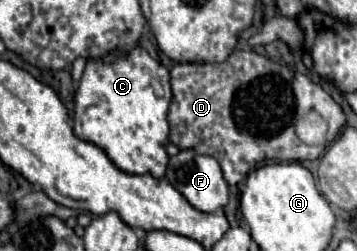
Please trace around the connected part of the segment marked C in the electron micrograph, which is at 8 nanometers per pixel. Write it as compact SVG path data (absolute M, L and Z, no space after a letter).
M136 45L130 51L108 51L86 63L74 97L74 133L82 141L106 151L118 169L136 175L150 173L164 179L168 167L166 115L170 101L170 71L152 59L146 49Z

